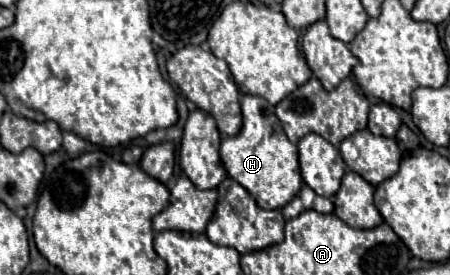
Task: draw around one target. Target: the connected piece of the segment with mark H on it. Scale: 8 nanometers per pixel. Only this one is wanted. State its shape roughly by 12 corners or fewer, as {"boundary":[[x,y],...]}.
{"boundary":[[241,96],[221,140],[227,174],[265,210],[301,190],[297,146],[275,106]]}

